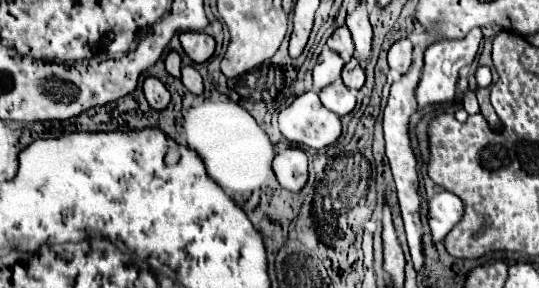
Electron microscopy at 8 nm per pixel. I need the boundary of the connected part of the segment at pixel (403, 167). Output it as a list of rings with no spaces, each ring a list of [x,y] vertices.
[[[416,48],[414,62],[412,62],[410,70],[399,81],[392,84],[390,96],[388,96],[388,104],[386,104],[386,110],[384,110],[386,156],[390,160],[390,168],[392,168],[392,174],[394,174],[394,182],[396,182],[396,190],[398,190],[398,200],[400,200],[400,208],[402,208],[402,218],[404,218],[404,226],[406,226],[406,236],[408,236],[408,246],[410,246],[410,254],[412,254],[416,270],[420,270],[422,264],[424,264],[424,254],[422,254],[422,224],[420,224],[420,200],[418,200],[418,164],[416,164],[416,158],[412,154],[410,140],[408,140],[406,132],[408,132],[408,120],[410,120],[410,116],[418,108],[414,92],[420,80],[421,72],[422,48]]]

